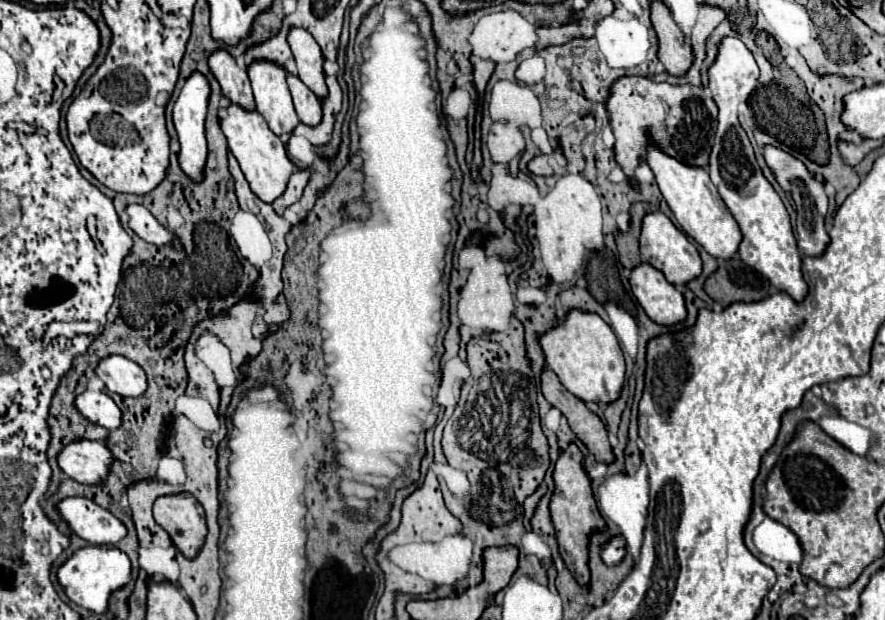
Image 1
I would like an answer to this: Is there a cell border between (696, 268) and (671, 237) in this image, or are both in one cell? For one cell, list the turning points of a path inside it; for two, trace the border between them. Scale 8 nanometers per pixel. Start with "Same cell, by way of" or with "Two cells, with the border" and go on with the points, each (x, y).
Same cell, by way of (694, 268)

